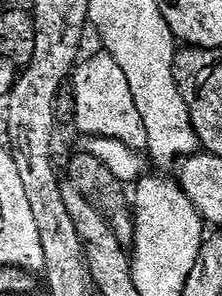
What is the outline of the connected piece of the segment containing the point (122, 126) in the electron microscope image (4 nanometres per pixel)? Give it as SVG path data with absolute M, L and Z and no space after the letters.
M106 54L85 60L73 73L75 117L80 125L83 123L82 131L105 138L117 138L117 142L125 142L125 146L136 150L146 149L145 122L141 122L141 114L137 114L137 102L133 102L133 94L129 94L125 70L121 70L114 58Z

